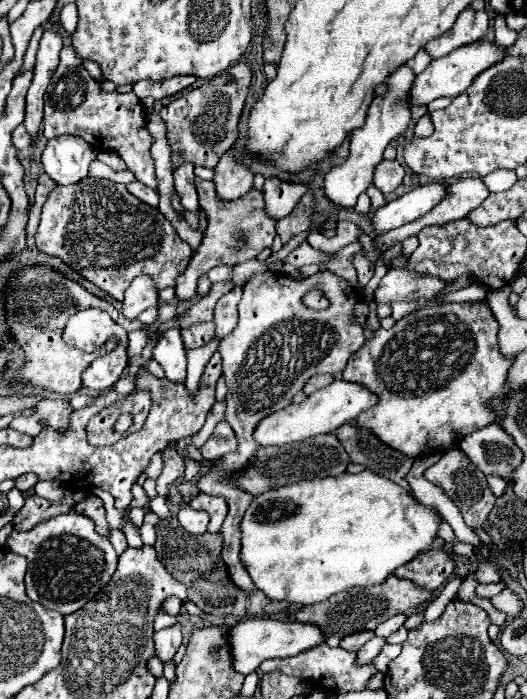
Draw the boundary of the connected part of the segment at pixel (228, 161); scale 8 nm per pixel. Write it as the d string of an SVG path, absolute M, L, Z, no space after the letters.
M227 150L215 166L213 182L217 186L219 198L235 200L253 188L253 172L245 162L237 160L235 150Z

